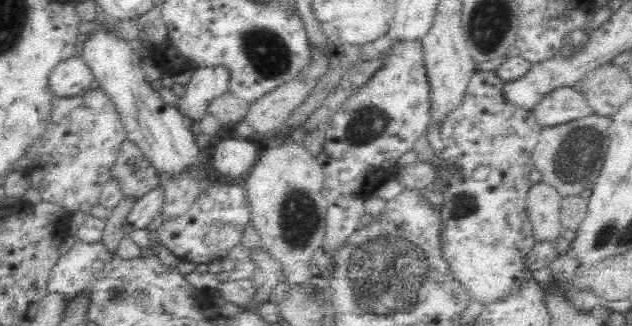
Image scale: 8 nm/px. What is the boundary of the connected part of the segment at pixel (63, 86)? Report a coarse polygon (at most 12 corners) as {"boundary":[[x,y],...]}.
{"boundary":[[73,57],[51,70],[55,97],[82,95],[93,80],[90,66]]}

